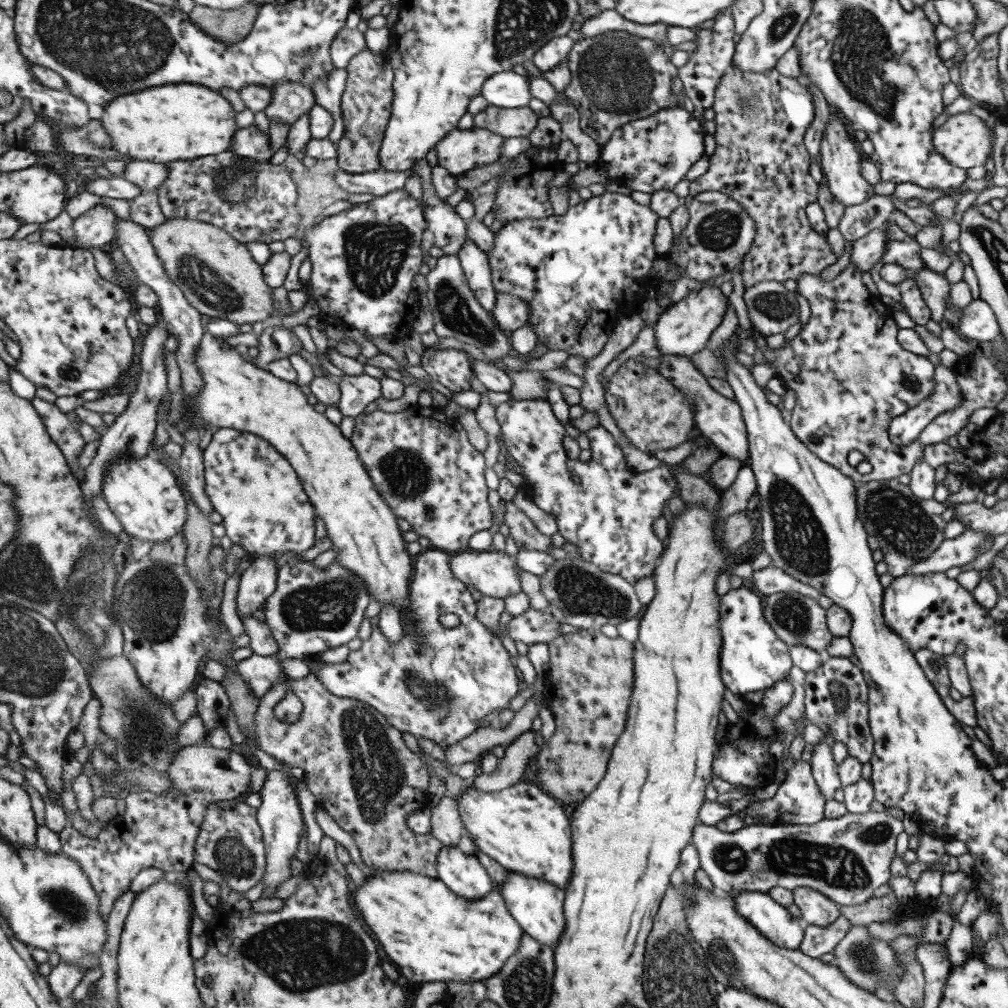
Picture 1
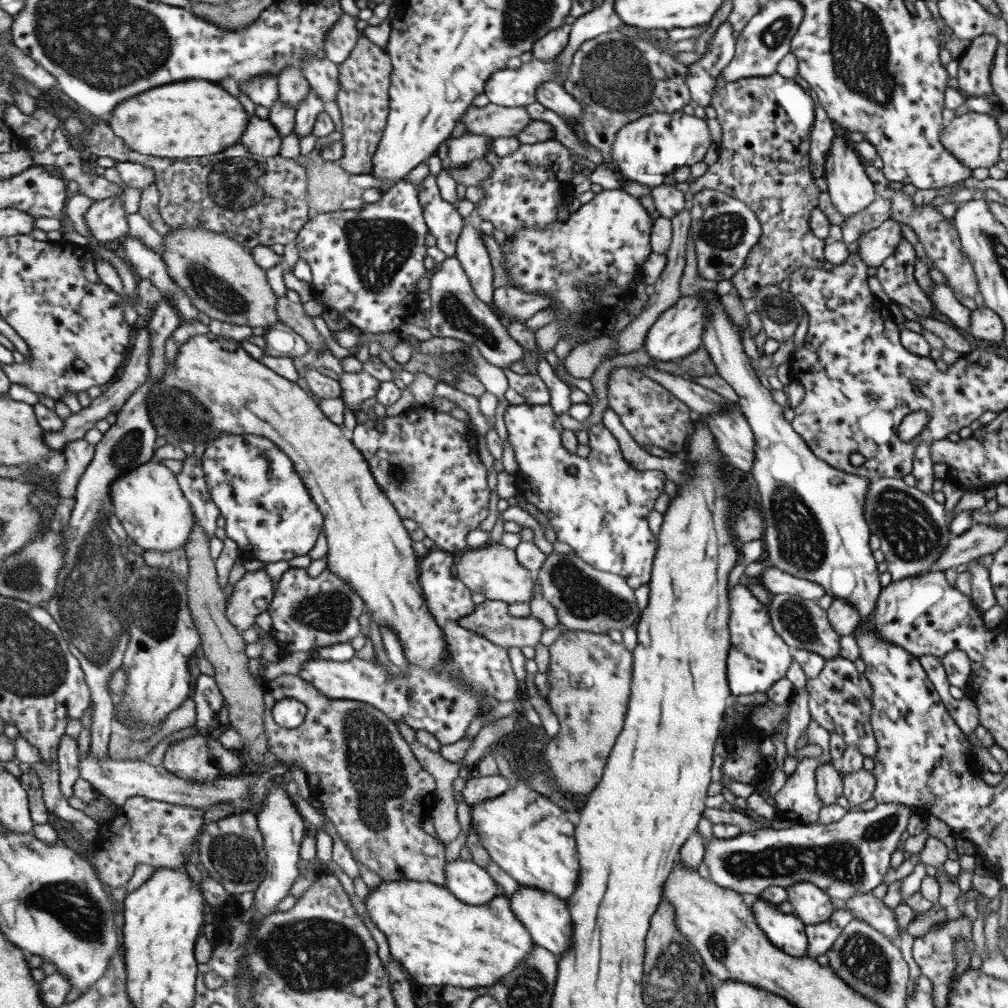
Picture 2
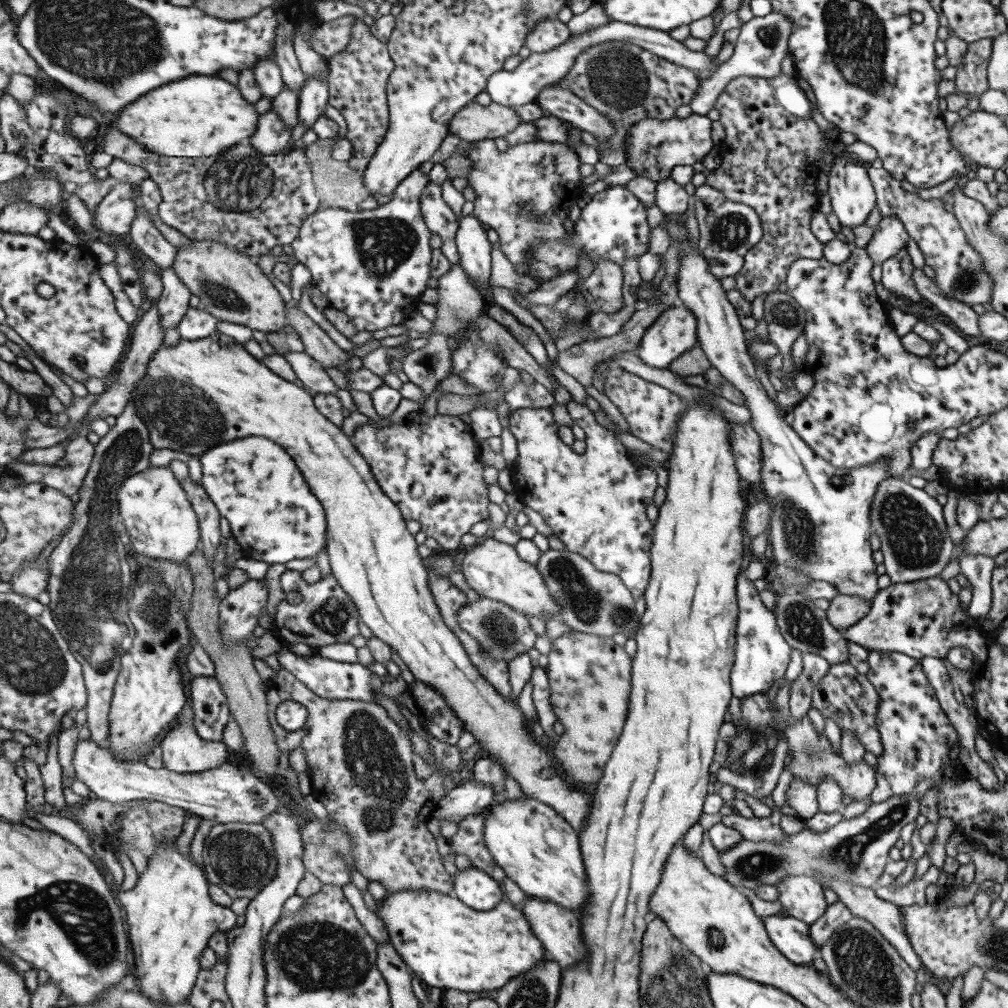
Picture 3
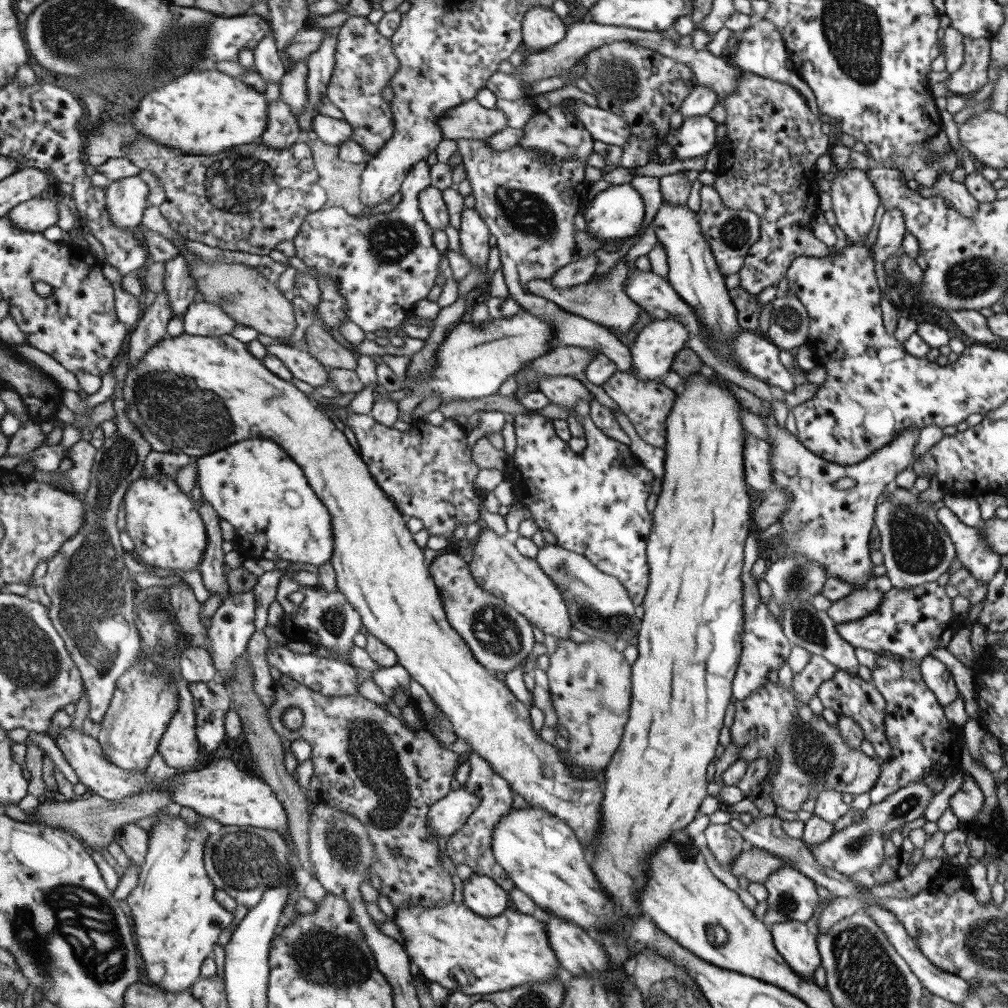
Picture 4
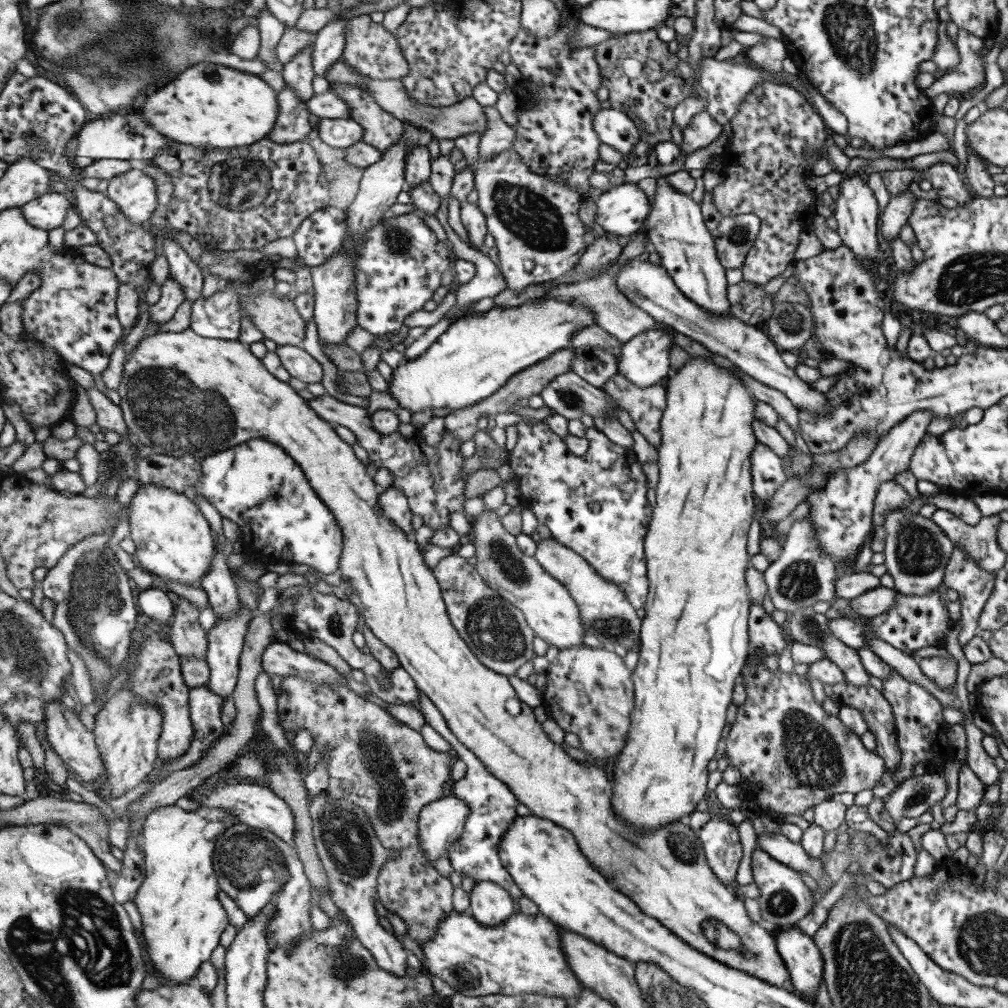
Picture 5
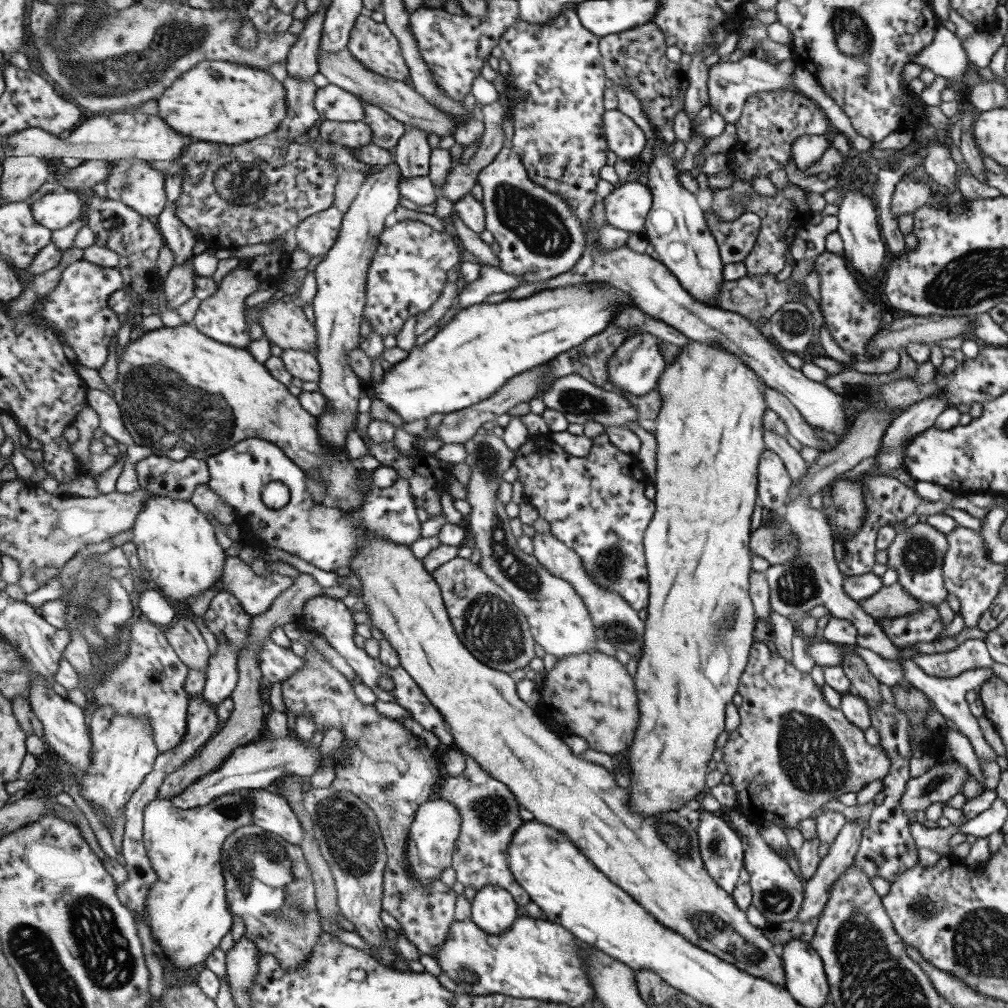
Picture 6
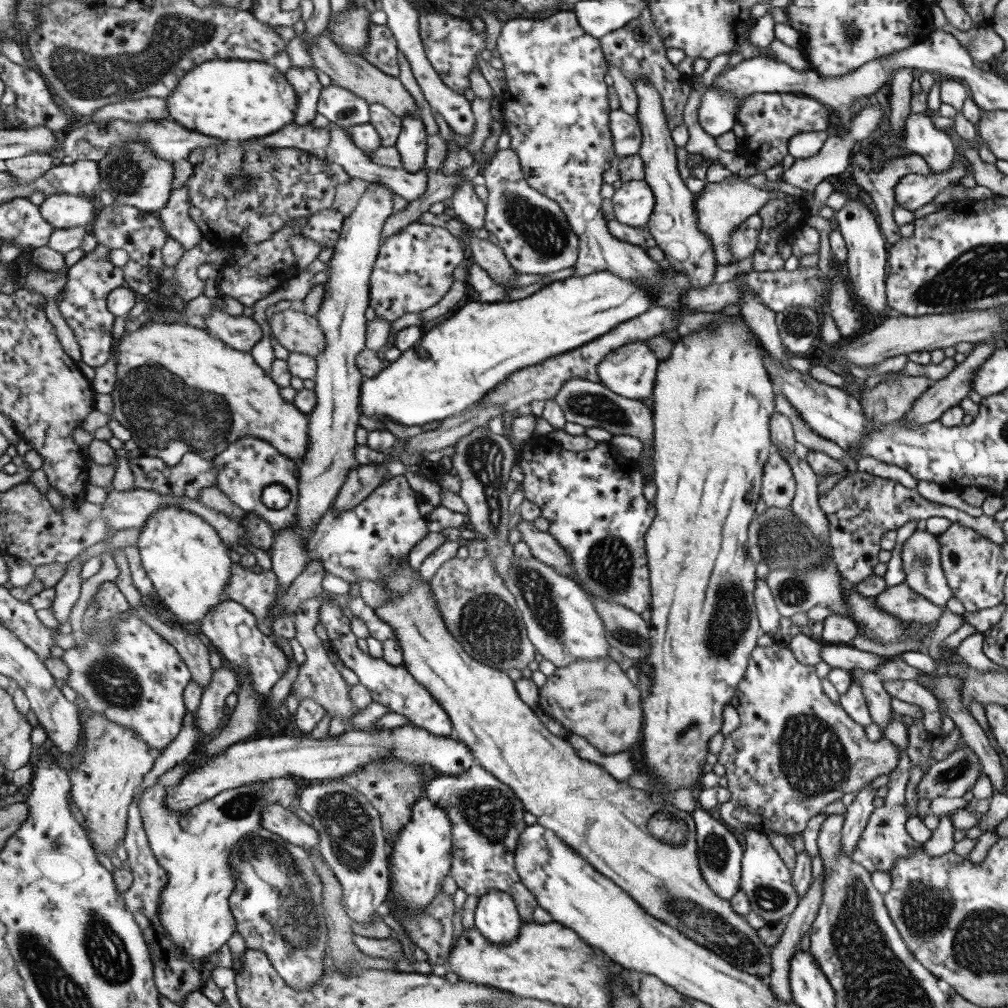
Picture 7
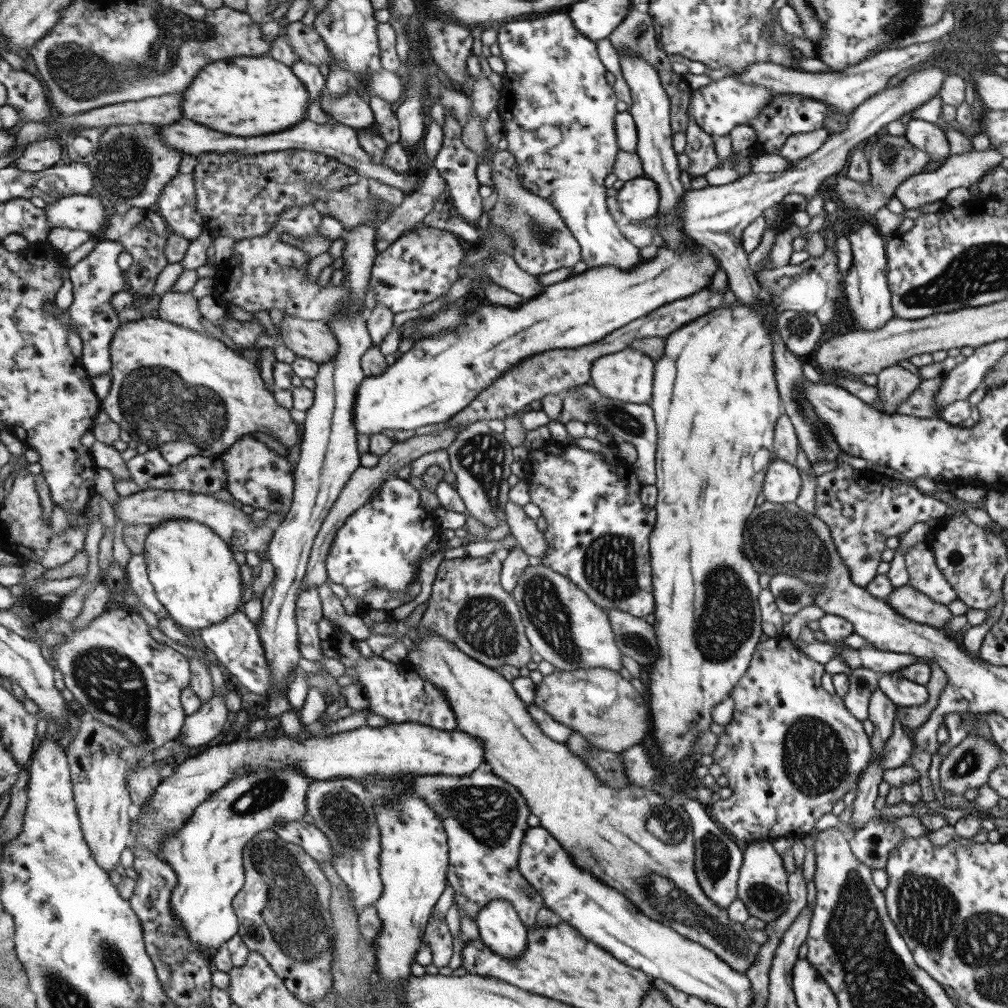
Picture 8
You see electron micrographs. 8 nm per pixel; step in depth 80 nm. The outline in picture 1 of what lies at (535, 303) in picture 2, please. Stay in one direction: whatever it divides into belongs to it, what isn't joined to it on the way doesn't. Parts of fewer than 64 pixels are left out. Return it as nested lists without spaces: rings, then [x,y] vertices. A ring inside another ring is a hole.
[[[498,292],[496,308],[493,310],[494,319],[499,328],[511,334],[513,330],[528,323],[531,307],[522,298],[517,298],[508,292]]]

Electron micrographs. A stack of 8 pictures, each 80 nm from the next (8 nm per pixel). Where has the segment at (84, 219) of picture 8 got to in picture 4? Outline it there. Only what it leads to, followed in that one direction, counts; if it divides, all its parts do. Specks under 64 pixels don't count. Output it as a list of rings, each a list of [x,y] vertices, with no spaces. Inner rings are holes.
[[[57,196],[54,199],[35,197],[17,205],[8,212],[8,217],[23,230],[43,232],[59,222]]]

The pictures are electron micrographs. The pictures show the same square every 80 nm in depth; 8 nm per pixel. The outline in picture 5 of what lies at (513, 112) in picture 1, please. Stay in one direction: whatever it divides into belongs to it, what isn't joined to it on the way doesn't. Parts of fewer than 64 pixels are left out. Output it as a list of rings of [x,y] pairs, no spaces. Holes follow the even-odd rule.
[[[341,58],[328,74],[329,83],[337,81],[338,83],[349,83],[355,86],[365,87],[372,92],[372,95],[381,103],[385,110],[395,115],[395,118],[403,122],[408,122],[417,126],[417,128],[425,128],[429,130],[433,136],[439,139],[452,139],[455,141],[461,136],[473,133],[487,132],[489,129],[488,114],[484,112],[484,106],[474,97],[466,98],[463,102],[458,102],[453,106],[429,106],[428,104],[420,104],[410,96],[405,85],[399,79],[379,79],[379,78],[366,78],[362,74],[358,74],[351,65],[345,63],[345,59]]]

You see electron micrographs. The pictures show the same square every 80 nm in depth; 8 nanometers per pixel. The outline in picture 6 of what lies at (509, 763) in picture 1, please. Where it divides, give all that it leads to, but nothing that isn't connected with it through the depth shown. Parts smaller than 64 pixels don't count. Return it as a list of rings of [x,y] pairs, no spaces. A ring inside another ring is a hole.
[[[434,798],[420,806],[410,830],[408,863],[414,877],[419,879],[424,887],[430,887],[434,880],[440,879],[445,868],[452,866],[463,821],[460,808],[450,800]]]

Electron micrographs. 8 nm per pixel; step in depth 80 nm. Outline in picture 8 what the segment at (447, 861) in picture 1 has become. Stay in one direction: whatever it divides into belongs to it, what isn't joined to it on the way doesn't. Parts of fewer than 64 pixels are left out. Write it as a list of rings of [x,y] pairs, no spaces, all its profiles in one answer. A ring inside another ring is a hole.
[[[495,899],[476,918],[480,938],[503,958],[519,960],[529,946],[529,927],[521,920],[511,901]]]

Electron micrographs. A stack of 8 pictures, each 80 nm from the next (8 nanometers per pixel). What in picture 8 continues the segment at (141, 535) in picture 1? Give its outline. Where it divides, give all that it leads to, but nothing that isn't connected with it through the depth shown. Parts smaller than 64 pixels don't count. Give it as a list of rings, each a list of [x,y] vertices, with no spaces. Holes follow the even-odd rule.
[[[169,519],[153,528],[144,557],[159,601],[180,626],[204,629],[244,608],[241,570],[232,548],[209,526],[193,519]]]

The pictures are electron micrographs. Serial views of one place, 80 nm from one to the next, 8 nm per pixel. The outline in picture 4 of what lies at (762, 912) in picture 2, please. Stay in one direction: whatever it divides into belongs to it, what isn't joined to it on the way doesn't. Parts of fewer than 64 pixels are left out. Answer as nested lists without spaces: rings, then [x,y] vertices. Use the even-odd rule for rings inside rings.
[[[796,920],[773,923],[769,929],[773,947],[791,972],[803,980],[813,978],[821,964],[814,931]]]

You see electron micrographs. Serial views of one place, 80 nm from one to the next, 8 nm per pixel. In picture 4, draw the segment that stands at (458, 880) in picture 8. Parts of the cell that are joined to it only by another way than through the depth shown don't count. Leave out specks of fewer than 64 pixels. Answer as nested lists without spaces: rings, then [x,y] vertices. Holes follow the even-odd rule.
[[[471,752],[471,778],[467,782],[467,788],[477,793],[481,798],[479,808],[469,818],[469,823],[463,825],[454,835],[451,835],[446,845],[447,854],[453,864],[466,864],[473,868],[474,872],[480,875],[489,875],[494,878],[505,890],[510,891],[516,887],[508,871],[497,862],[493,852],[492,840],[494,828],[513,809],[513,788],[510,782],[500,775],[496,768],[485,760],[479,753]]]

